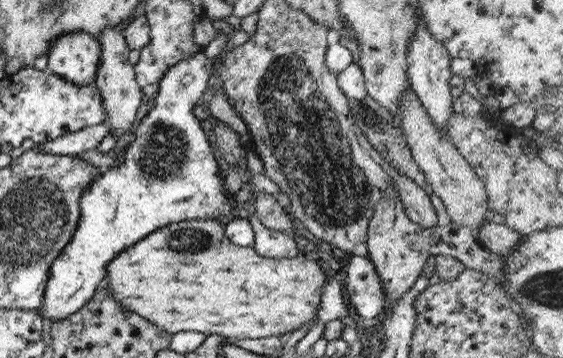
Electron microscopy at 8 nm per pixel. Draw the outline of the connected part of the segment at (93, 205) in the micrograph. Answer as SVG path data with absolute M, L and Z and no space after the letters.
M202 52L194 54L187 59L180 60L180 62L170 66L170 68L168 68L166 73L162 76L162 79L160 79L160 82L158 82L158 92L156 98L154 98L153 106L150 110L148 110L148 112L143 114L143 118L134 129L134 140L123 149L124 155L122 155L122 161L118 163L117 167L110 167L106 173L102 173L96 177L96 179L93 179L93 182L83 189L83 193L79 197L79 216L76 227L74 228L74 233L68 240L68 243L63 247L63 250L60 251L60 253L50 262L48 279L45 283L43 291L43 302L38 310L38 312L42 314L43 319L48 319L48 321L58 321L59 319L64 319L65 317L68 317L69 315L72 315L76 313L76 311L80 310L80 308L82 308L84 304L86 304L88 300L94 296L94 292L101 285L102 277L104 277L104 273L106 273L106 263L108 263L108 261L110 261L116 253L120 253L122 249L130 247L130 245L132 245L132 243L136 243L138 239L146 237L146 235L148 235L151 231L167 226L171 223L185 222L186 220L214 220L226 218L223 220L224 223L225 221L235 218L234 215L230 214L230 209L236 205L234 195L229 196L227 194L227 191L223 186L223 179L218 176L218 165L216 164L217 160L214 159L212 149L210 148L210 144L208 144L208 139L202 132L200 123L192 113L193 110L197 109L200 99L206 96L206 89L210 76L211 61L208 60Z

